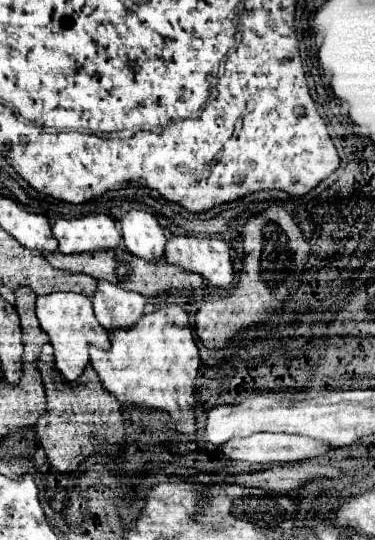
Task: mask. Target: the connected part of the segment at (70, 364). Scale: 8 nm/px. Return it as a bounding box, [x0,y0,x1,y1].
[35,293,109,381]

